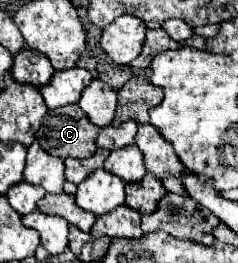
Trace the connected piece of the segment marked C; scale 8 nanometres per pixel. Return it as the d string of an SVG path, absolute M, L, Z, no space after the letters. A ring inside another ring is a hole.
M67 105L67 107L51 109L43 117L41 127L39 127L35 139L51 155L57 155L61 159L65 159L65 157L85 159L85 157L91 157L95 153L95 149L97 149L97 145L95 145L97 133L99 133L99 127L97 125L91 125L91 121L87 121L87 115L83 113L83 109L79 109L79 105Z

